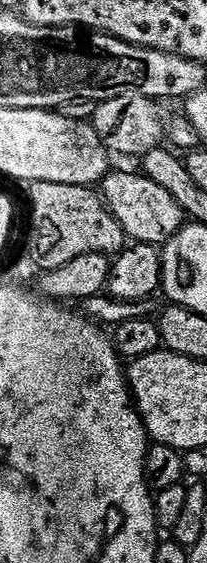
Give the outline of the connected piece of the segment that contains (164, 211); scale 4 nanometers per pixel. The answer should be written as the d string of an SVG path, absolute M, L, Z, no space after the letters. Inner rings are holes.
M110 172L100 182L100 192L103 194L105 204L113 212L113 218L119 223L119 227L123 227L130 242L163 247L183 228L186 215L177 200L163 187L159 187L159 183L155 183L140 172L137 173Z

